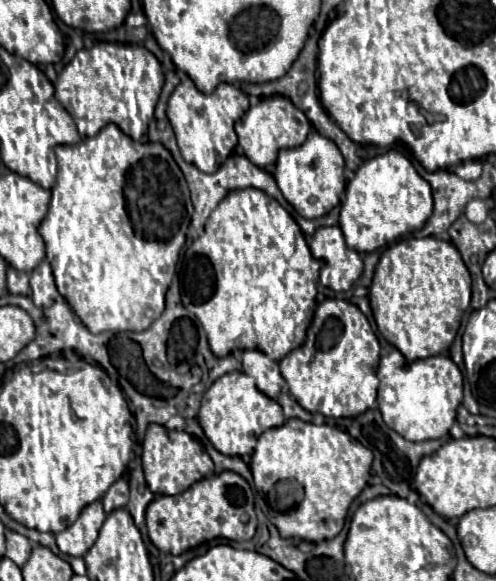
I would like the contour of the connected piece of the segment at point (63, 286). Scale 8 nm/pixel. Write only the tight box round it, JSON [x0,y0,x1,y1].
[39,123,171,333]

